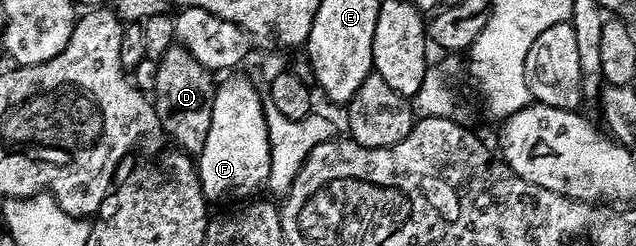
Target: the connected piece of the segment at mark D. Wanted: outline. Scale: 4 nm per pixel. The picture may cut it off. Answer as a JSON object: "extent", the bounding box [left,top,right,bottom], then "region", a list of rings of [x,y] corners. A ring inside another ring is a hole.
{"extent":[152,44,216,155],"region":[[[174,44],[168,51],[164,51],[158,63],[156,71],[156,87],[152,94],[154,113],[158,116],[158,124],[161,132],[166,132],[175,141],[181,152],[197,155],[202,152],[204,139],[208,139],[208,127],[212,127],[212,103],[216,88],[215,74],[192,57],[183,45]]]}

